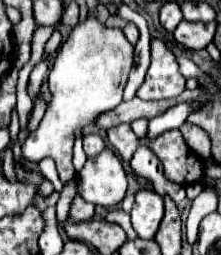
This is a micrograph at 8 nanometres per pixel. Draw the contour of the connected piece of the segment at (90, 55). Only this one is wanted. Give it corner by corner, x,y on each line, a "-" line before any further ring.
96,16
80,22
52,58
52,68
48,72
52,100
48,102
38,130
32,132
22,144
22,154
28,160
52,158
56,162
60,182
72,182
76,178
76,170
72,166
75,131
94,126
100,114
114,110
122,102
122,92
132,68
132,60
134,46
126,40
120,28
108,28
100,24

